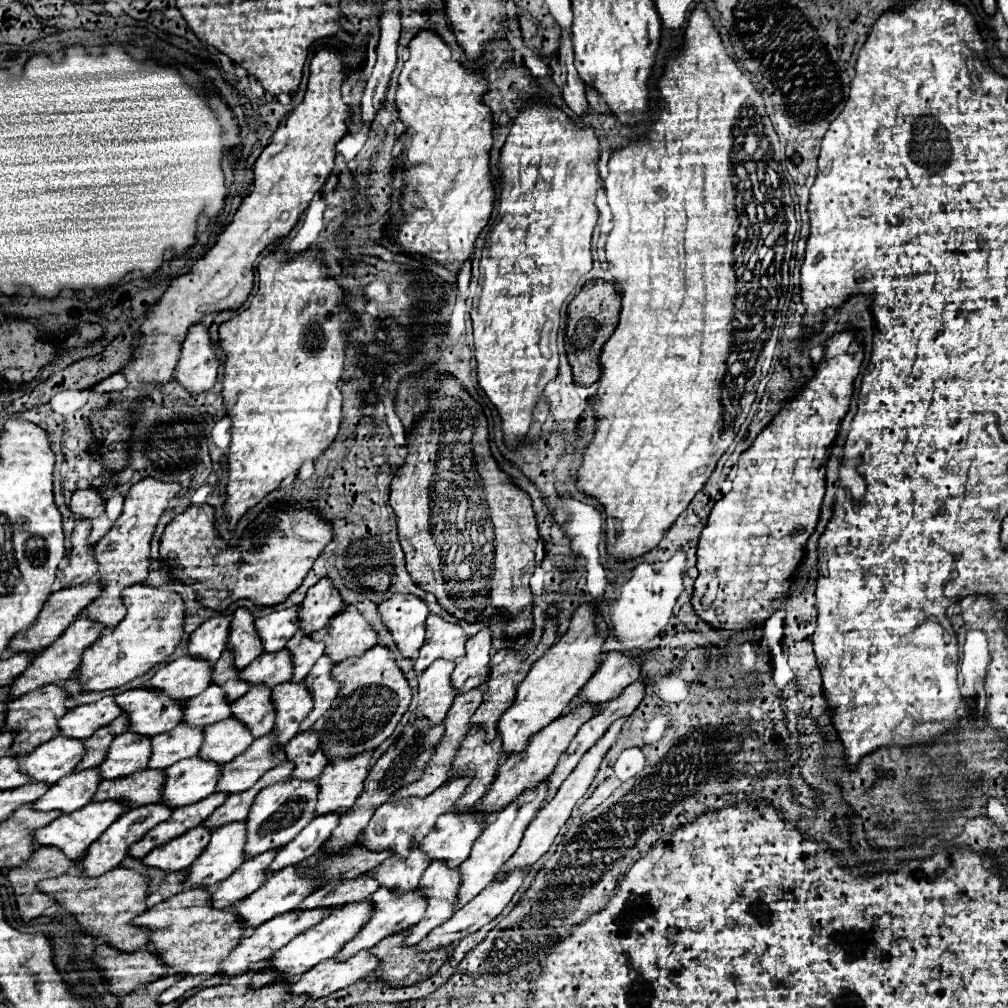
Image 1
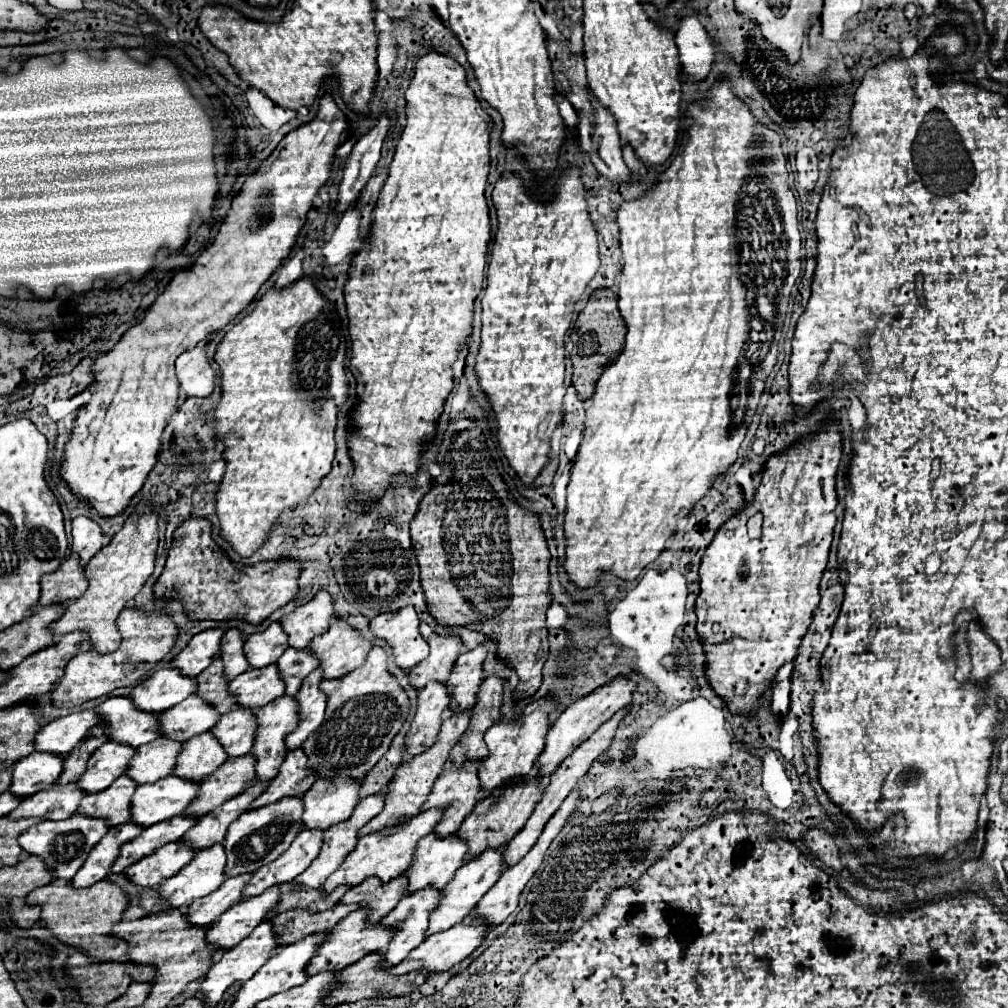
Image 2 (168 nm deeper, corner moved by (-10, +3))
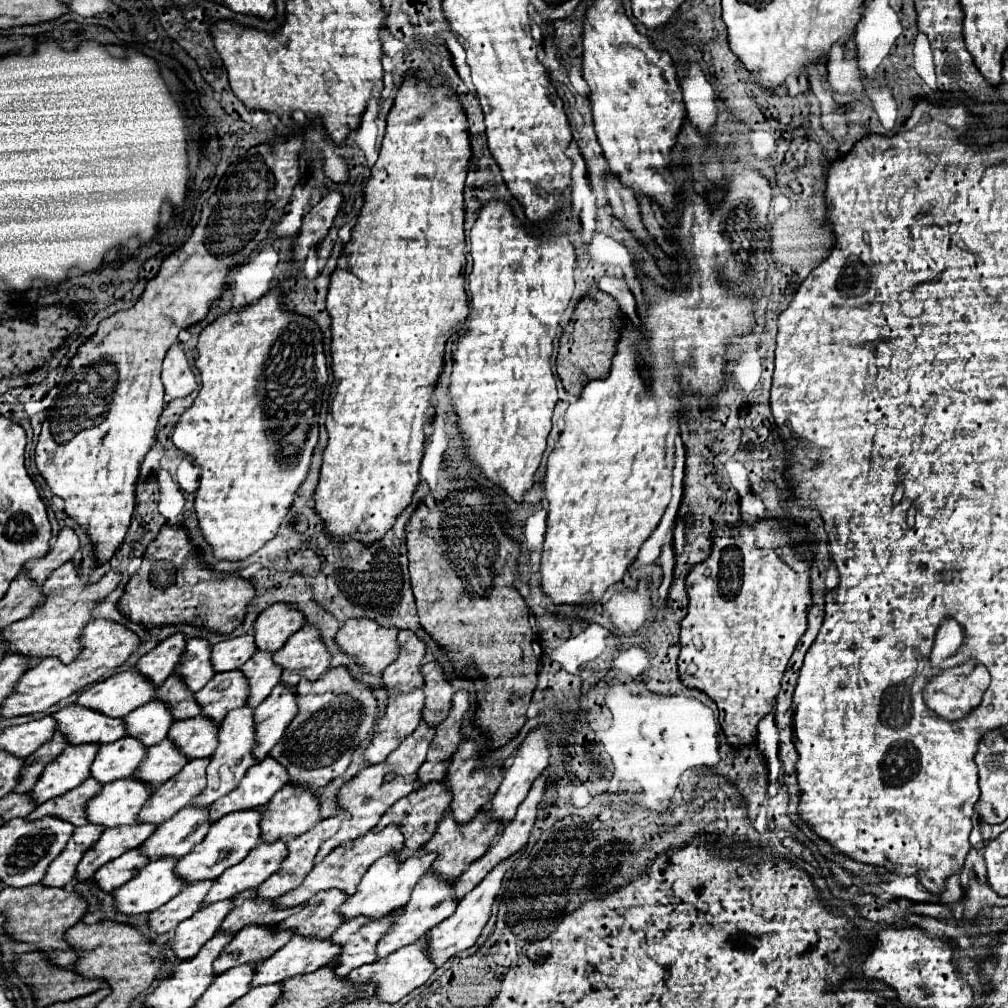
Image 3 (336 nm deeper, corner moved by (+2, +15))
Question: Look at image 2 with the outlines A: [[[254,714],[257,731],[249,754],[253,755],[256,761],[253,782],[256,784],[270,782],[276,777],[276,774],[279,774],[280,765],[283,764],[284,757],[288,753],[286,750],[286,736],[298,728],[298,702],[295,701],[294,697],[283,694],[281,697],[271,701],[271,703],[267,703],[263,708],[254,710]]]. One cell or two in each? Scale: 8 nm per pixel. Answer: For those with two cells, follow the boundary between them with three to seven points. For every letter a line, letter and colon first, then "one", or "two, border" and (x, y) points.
A: one

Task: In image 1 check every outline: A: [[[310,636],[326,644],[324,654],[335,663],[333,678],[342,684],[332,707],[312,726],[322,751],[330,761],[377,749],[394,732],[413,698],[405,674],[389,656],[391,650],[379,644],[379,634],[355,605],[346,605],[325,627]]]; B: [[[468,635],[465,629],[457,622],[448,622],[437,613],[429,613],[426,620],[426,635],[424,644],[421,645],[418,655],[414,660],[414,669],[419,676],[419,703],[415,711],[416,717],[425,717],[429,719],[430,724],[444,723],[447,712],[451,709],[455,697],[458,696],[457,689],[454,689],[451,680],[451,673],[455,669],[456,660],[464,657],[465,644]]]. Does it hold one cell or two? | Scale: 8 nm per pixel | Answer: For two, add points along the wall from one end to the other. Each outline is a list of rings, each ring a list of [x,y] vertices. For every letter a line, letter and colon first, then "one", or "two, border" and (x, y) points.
A: two, border (378, 644), (369, 647), (360, 655), (351, 656), (335, 663)
B: two, border (455, 661), (437, 658), (421, 673)

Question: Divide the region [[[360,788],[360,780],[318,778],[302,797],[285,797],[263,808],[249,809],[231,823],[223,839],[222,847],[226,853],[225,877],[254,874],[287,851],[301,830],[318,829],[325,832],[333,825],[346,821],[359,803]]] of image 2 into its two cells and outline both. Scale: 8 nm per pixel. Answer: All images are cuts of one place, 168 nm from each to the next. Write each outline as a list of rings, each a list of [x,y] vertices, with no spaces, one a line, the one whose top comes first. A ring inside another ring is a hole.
[[[332,777],[317,779],[302,795],[303,830],[326,831],[333,825],[346,821],[360,800],[360,780]]]
[[[285,797],[263,808],[249,809],[238,820],[233,821],[222,842],[224,853],[226,853],[225,877],[254,874],[278,859],[284,851],[289,849],[298,833],[303,830],[303,810],[301,797]]]

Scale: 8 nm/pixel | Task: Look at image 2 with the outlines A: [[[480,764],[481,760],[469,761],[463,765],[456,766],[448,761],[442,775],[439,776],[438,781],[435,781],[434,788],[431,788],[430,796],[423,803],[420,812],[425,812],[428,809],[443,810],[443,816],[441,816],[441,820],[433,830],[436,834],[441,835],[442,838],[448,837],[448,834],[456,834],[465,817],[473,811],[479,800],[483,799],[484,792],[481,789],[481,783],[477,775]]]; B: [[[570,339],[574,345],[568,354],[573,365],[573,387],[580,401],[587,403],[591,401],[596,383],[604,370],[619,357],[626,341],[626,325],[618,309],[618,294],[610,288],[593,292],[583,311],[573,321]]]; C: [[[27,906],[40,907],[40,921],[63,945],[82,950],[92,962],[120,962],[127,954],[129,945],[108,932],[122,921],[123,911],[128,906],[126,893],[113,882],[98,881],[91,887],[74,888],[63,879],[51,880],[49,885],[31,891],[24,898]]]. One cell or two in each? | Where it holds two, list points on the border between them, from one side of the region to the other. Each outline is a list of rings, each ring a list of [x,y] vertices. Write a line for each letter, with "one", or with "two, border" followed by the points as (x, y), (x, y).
A: one
B: one
C: one

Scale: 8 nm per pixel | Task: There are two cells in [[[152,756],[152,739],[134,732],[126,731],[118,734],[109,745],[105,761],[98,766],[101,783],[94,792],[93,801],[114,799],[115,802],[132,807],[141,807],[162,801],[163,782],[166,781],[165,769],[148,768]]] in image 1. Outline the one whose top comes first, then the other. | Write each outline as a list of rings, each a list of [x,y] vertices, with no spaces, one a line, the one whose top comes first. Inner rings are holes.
[[[134,732],[118,734],[109,745],[105,761],[98,766],[101,779],[129,776],[146,770],[152,756],[152,739]]]
[[[165,769],[140,770],[112,779],[102,779],[94,792],[93,801],[114,799],[115,802],[132,807],[141,807],[162,801],[163,782],[166,781]]]

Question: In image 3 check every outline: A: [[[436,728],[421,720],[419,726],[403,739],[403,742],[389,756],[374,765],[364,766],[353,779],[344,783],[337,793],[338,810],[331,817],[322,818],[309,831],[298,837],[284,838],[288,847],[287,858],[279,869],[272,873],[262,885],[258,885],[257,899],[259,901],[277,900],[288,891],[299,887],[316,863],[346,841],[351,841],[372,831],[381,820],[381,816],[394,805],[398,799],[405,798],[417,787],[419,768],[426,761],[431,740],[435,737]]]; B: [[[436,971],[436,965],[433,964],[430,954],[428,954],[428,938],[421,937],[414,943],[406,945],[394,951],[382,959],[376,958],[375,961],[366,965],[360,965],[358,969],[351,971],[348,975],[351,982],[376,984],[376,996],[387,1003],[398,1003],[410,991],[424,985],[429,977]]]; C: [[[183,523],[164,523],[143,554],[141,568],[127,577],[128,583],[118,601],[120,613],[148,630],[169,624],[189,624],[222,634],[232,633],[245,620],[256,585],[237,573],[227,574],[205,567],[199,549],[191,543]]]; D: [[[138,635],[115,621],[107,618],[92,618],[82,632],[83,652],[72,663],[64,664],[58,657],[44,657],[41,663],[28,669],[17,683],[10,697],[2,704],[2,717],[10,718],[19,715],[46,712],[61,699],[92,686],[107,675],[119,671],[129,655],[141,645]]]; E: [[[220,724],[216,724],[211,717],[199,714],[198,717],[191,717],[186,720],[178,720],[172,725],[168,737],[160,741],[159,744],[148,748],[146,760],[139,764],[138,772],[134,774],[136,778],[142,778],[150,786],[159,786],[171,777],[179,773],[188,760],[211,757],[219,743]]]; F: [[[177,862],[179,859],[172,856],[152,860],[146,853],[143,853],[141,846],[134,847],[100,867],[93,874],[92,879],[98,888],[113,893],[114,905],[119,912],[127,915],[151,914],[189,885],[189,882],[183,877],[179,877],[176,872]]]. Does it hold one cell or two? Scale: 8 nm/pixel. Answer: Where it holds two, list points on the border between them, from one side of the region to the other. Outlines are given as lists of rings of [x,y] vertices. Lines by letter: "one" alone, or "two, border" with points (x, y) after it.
A: two, border (338, 808), (342, 807), (347, 816), (336, 831), (320, 845), (315, 856), (316, 862)
B: one
C: one
D: one
E: two, border (168, 737), (178, 746), (187, 760)
F: two, border (152, 860), (129, 880), (111, 891)

